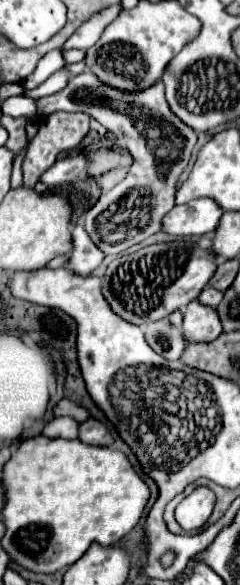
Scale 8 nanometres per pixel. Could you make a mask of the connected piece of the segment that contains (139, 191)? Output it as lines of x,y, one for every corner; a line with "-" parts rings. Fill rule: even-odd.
82,72
72,76
66,88
38,100
40,116
48,116
58,110
84,112
96,118
104,128
112,130
124,142
126,150
134,158
126,178
110,192
104,192
100,200
84,214
84,226
92,242
104,254
120,254
130,246
146,240
148,236
160,232
162,216
174,206
178,176
188,166
190,152
196,144
194,130
170,112
164,98
164,84
158,82
142,92
120,92
100,84
92,72
-
110,208
112,216
100,216

